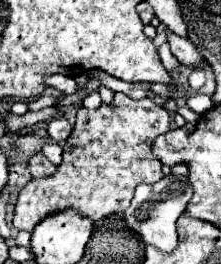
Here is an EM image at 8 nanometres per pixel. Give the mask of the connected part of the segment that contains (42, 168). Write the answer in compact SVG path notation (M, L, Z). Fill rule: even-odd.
M33 153L27 161L27 167L33 177L43 177L43 175L55 173L55 165L43 153Z

